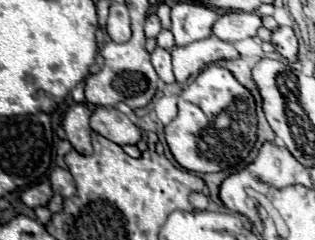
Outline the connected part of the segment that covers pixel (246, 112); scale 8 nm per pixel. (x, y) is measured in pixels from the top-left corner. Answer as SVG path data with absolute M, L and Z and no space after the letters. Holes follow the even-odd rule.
M210 65L210 67L204 67L200 71L200 75L188 83L184 89L182 89L182 95L178 99L178 115L176 119L166 125L166 143L174 155L174 159L178 161L180 167L188 169L188 171L194 171L194 173L214 173L214 171L224 171L224 169L230 169L234 167L238 161L242 161L250 149L254 147L254 141L256 141L256 109L254 109L254 99L250 95L250 91L246 87L242 87L228 69L220 67L220 65ZM220 113L228 113L232 123L230 127L214 127L214 121Z

